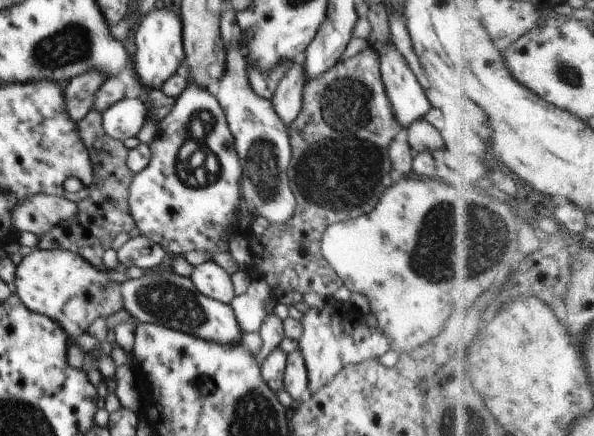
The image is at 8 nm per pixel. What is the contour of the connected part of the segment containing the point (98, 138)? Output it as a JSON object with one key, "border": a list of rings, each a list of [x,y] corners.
{"border":[[[91,110],[77,122],[77,133],[89,151],[93,167],[93,183],[88,186],[89,197],[76,203],[77,215],[69,221],[61,221],[55,229],[45,235],[38,235],[40,250],[69,250],[84,257],[93,267],[103,268],[102,257],[105,250],[119,233],[127,233],[137,227],[129,211],[129,187],[135,173],[127,165],[128,149],[124,142],[109,137],[103,129],[102,112]]]}

